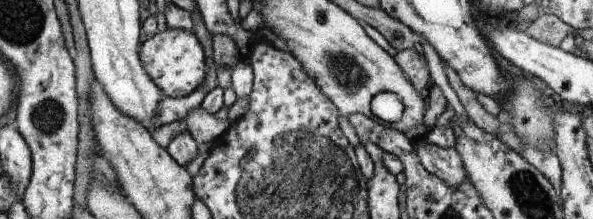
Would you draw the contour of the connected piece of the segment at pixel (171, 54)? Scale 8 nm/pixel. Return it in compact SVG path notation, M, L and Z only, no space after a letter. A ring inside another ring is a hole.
M167 28L145 40L140 49L140 56L144 70L165 96L185 97L193 93L206 78L205 69L208 68L205 63L205 51L191 32Z

